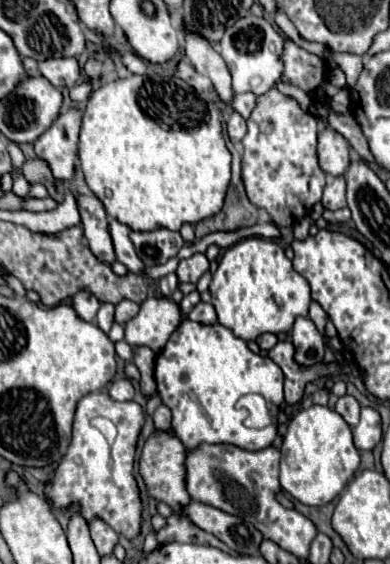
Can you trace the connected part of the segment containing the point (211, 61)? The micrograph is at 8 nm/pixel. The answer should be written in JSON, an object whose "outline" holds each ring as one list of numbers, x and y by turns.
{"outline":[[185,33,185,39,187,39,185,53,187,53,187,59,195,65,195,71,201,75,207,75,213,81,219,97,225,103,231,103,235,93,231,87,229,69,223,63,221,55,215,51,215,47,207,47,207,43,203,43,203,39,199,39,199,35]]}

